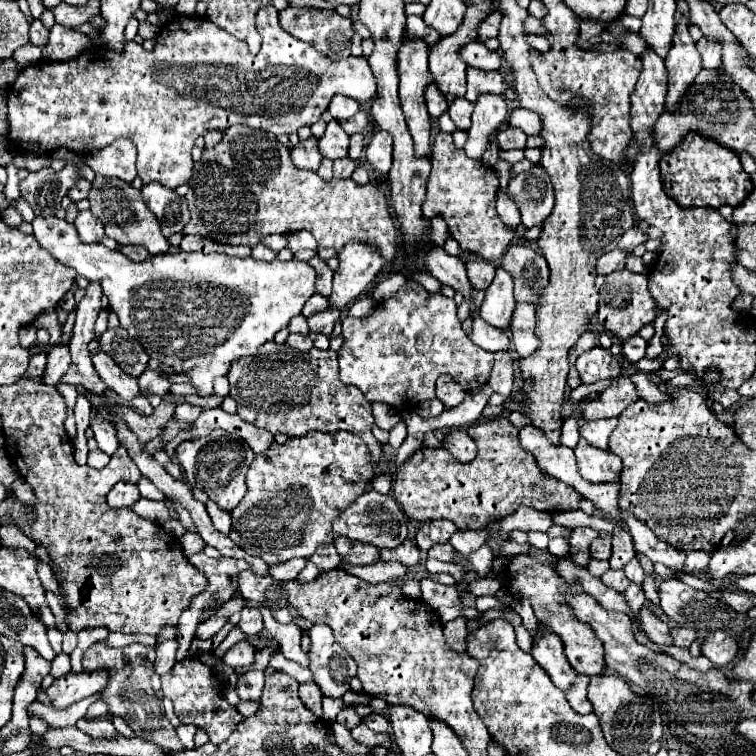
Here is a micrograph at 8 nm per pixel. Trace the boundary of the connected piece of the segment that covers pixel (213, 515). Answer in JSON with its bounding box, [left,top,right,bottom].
[206,501,230,535]

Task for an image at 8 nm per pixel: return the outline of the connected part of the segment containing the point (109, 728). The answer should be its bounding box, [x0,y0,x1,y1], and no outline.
[76,719,118,739]

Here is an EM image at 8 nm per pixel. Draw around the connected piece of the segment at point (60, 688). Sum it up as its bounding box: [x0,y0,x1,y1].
[46,671,108,709]

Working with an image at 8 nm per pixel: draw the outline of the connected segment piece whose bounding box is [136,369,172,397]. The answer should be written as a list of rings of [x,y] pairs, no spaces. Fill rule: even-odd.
[[[146,369],[136,381],[138,381],[140,389],[144,389],[144,393],[156,393],[158,397],[164,397],[172,385],[170,381],[162,379],[154,369]]]

